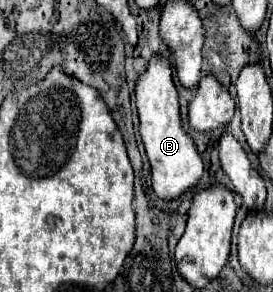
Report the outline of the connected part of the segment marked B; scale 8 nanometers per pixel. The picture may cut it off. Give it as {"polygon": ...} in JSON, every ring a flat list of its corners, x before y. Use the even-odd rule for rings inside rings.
{"polygon":[[153,58,147,70,137,78,137,112,141,124,139,134,151,164,153,190,161,200,167,202,177,200,187,190,199,184,203,176,203,162,193,144,193,138,181,126,177,88,173,84,173,72,169,60]]}

